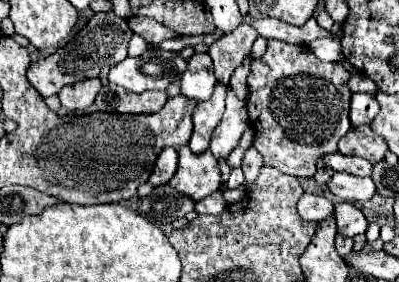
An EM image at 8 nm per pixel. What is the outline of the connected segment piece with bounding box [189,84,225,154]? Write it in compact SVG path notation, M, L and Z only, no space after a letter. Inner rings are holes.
M217 84L217 90L211 100L199 102L193 112L193 136L189 140L189 148L193 154L203 154L209 148L213 130L221 122L221 116L225 112L225 88Z

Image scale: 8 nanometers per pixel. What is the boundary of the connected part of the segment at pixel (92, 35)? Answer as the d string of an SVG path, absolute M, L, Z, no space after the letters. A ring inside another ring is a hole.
M97 12L91 16L87 26L63 48L59 48L55 54L33 62L29 66L27 78L33 84L33 88L47 96L55 96L63 86L75 84L81 80L95 78L95 64L97 66L115 66L121 60L127 58L129 40L133 38L133 30L129 28L129 22L125 18L115 16L115 12Z

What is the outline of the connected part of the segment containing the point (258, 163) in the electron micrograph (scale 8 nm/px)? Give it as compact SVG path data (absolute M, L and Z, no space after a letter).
M249 148L247 152L245 152L245 156L243 156L243 172L245 172L245 180L247 182L253 182L257 176L259 176L259 172L261 172L261 168L263 168L263 158L261 158L261 154L257 154L257 150L255 148Z

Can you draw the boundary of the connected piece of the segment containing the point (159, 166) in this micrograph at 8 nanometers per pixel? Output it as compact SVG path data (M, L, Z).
M165 148L159 154L157 162L155 162L155 168L153 168L153 174L149 178L149 184L151 186L163 186L163 184L167 184L173 178L175 170L177 170L177 150Z

